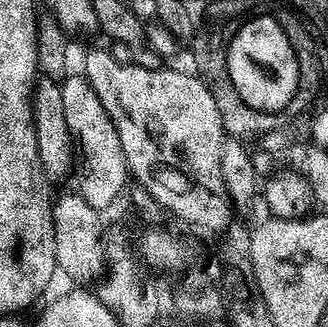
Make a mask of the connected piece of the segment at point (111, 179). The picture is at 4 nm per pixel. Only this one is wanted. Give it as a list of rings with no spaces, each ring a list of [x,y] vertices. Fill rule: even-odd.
[[[67,75],[61,81],[61,99],[65,110],[65,124],[69,127],[69,135],[77,150],[77,164],[73,169],[73,178],[77,184],[77,192],[89,203],[89,207],[106,211],[128,188],[129,170],[125,151],[121,147],[121,135],[117,127],[113,127],[113,119],[109,119],[109,111],[97,99],[97,91],[82,75]]]

